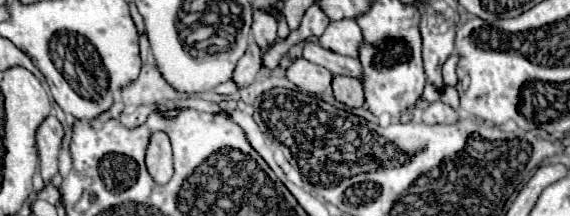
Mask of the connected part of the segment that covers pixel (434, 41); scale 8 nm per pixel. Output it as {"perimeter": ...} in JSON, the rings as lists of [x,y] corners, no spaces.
{"perimeter":[[[421,28],[421,36],[423,36],[423,64],[427,80],[437,88],[441,88],[443,86],[441,66],[453,52],[455,32],[447,30],[445,34],[433,34],[427,28]]]}

